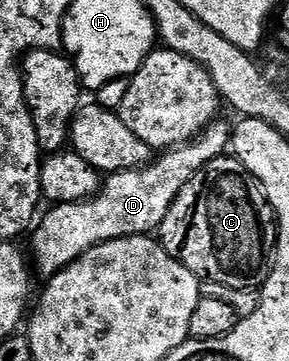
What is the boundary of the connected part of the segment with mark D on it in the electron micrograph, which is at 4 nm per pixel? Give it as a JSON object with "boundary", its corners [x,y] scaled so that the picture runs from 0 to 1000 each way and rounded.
{"boundary":[[[747,330],[668,391],[571,416],[484,468],[377,482],[349,504],[339,532],[301,557],[176,565],[173,582],[142,593],[138,609],[100,648],[97,701],[128,765],[135,756],[145,773],[183,767],[221,740],[277,717],[277,706],[363,668],[419,657],[488,657],[543,640],[567,618],[567,596],[581,596],[609,540],[623,540],[651,496],[664,496],[664,485],[734,452],[734,440],[785,421],[803,352],[768,332]]]}

